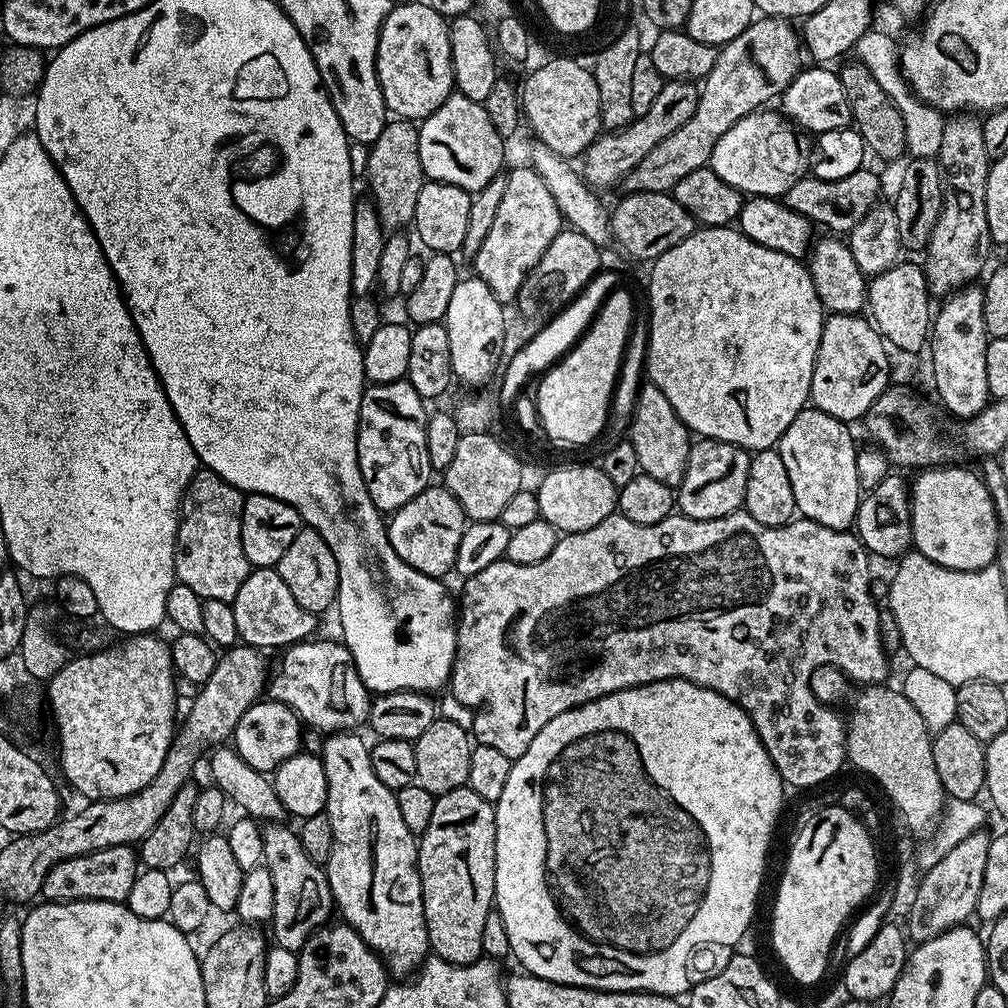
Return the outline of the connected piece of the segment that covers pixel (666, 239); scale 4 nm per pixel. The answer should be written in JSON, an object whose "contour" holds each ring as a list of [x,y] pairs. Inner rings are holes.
{"contour":[[[632,192],[622,196],[622,200],[610,214],[613,241],[630,256],[651,262],[665,253],[671,246],[685,240],[697,231],[696,220],[681,203],[666,192]]]}

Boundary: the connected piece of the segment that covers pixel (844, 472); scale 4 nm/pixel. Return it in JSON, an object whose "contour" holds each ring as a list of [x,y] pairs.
{"contour":[[[806,406],[800,411],[798,418],[794,418],[794,422],[790,422],[786,434],[782,434],[778,445],[782,463],[786,466],[786,474],[790,474],[790,486],[794,486],[797,513],[803,519],[813,520],[822,526],[830,526],[830,530],[851,529],[856,523],[858,506],[862,499],[855,469],[858,444],[852,441],[848,428],[849,425],[845,421],[826,414],[821,408]]]}

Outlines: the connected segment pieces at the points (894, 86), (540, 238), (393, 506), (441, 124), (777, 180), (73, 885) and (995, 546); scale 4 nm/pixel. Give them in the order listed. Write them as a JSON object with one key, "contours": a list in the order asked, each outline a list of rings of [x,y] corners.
{"contours":[[[[869,30],[859,42],[856,43],[854,56],[859,63],[867,66],[870,74],[874,74],[878,86],[886,90],[889,101],[896,105],[902,114],[902,122],[906,126],[906,152],[912,158],[932,158],[939,153],[942,146],[942,130],[944,129],[945,113],[938,108],[932,108],[916,97],[900,70],[900,56],[898,44],[895,44],[884,32]]],[[[531,166],[509,171],[507,178],[506,195],[498,205],[494,226],[490,226],[490,234],[486,234],[486,242],[482,242],[482,250],[478,250],[474,257],[475,279],[486,282],[494,298],[505,306],[515,301],[528,271],[536,265],[538,258],[542,258],[546,246],[550,246],[550,242],[554,242],[556,235],[562,231],[558,202]]],[[[407,378],[374,384],[364,389],[364,397],[360,403],[360,421],[356,431],[356,453],[358,466],[362,470],[362,478],[366,482],[366,490],[374,502],[374,506],[382,514],[396,512],[410,498],[422,494],[422,490],[433,483],[434,469],[430,462],[430,454],[426,454],[426,426],[428,425],[429,409],[426,401],[410,386]]],[[[459,94],[450,95],[434,114],[422,121],[419,129],[418,154],[428,180],[446,182],[474,194],[486,182],[501,175],[506,140],[494,130],[494,122],[490,122],[490,114],[486,114],[483,104]]],[[[772,110],[752,112],[749,116],[734,122],[734,126],[730,126],[730,130],[726,130],[722,138],[718,138],[712,151],[710,161],[712,172],[718,174],[722,182],[730,182],[730,186],[734,186],[741,194],[747,194],[749,197],[761,194],[782,194],[790,190],[790,186],[794,186],[796,179],[805,171],[804,152],[800,149],[799,138],[796,137],[797,129],[779,111],[776,111],[777,113],[768,111]]],[[[126,844],[114,846],[55,864],[50,874],[46,874],[42,896],[45,901],[54,904],[65,904],[71,900],[105,900],[118,904],[130,894],[137,873],[137,849]]],[[[941,466],[925,468],[916,481],[910,484],[910,503],[912,505],[912,544],[915,551],[922,553],[933,562],[950,570],[978,571],[991,565],[1000,549],[1000,527],[994,510],[994,502],[986,490],[983,479],[960,466]]]]}

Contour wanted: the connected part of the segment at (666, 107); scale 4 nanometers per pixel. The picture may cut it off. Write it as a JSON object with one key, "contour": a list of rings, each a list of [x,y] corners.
{"contour":[[[670,80],[662,86],[662,94],[651,104],[650,110],[638,118],[638,122],[628,124],[625,128],[605,131],[596,137],[596,140],[582,157],[582,176],[593,189],[608,188],[611,184],[619,185],[662,138],[670,138],[678,126],[682,126],[694,114],[700,97],[699,87],[690,80]]]}

